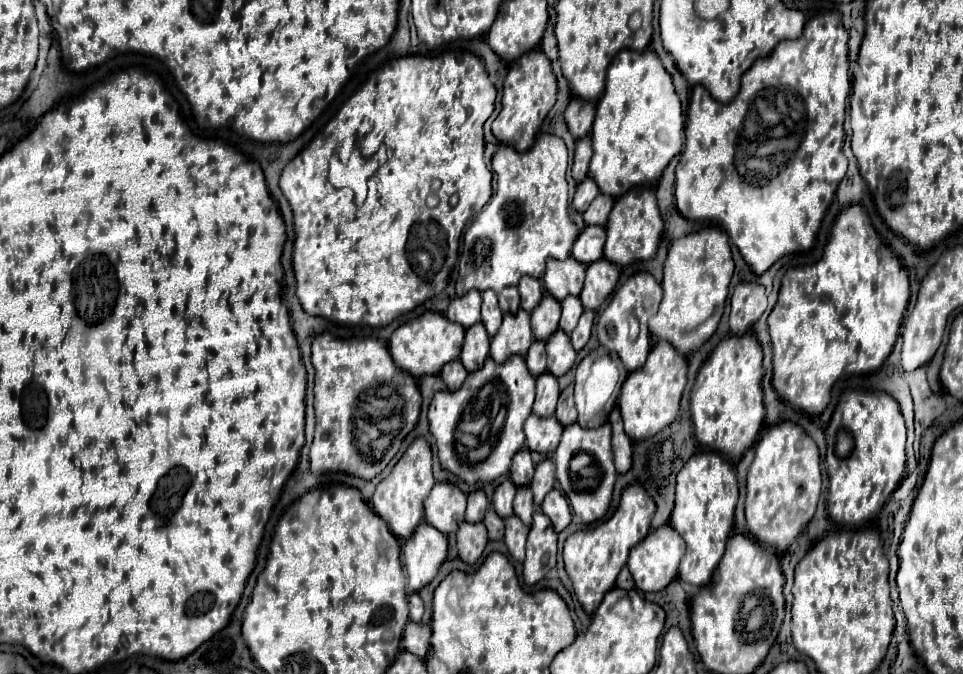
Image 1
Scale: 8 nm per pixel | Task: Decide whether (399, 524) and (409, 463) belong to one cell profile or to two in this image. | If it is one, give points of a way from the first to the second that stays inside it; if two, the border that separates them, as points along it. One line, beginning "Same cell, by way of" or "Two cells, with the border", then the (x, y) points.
Same cell, by way of (398, 500), (406, 487)

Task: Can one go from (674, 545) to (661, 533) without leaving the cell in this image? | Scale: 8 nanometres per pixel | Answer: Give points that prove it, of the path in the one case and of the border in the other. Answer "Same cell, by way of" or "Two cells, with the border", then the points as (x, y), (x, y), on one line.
Same cell, by way of (668, 539)

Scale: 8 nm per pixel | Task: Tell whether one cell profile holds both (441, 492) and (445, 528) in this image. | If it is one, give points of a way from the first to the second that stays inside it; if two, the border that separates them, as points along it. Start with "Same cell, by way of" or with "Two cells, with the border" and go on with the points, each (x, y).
Same cell, by way of (446, 522)

